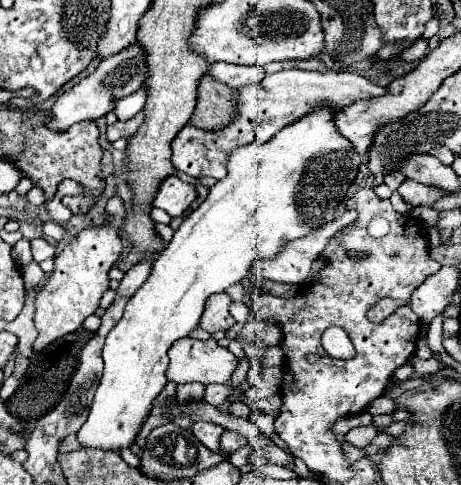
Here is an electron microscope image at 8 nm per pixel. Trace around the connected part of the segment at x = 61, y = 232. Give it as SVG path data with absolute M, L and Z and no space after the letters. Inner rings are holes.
M48 221L42 224L42 229L45 235L61 241L65 236L65 230L58 223Z

